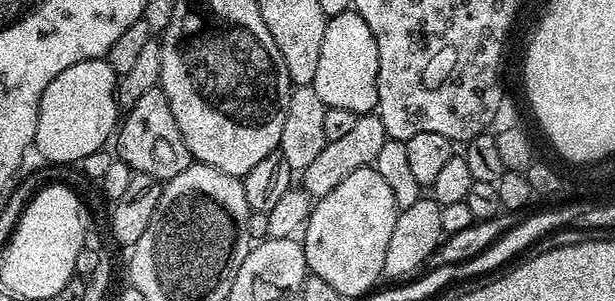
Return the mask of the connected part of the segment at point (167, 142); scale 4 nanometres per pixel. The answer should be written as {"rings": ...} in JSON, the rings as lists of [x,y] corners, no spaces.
{"rings":[[[160,87],[145,90],[145,94],[137,98],[118,125],[118,140],[118,159],[127,163],[132,173],[157,178],[160,182],[177,178],[177,174],[193,162],[189,146],[185,146],[185,138],[181,138],[181,130],[177,130],[177,118],[173,118],[173,110],[169,110],[169,98],[165,98]]]}

